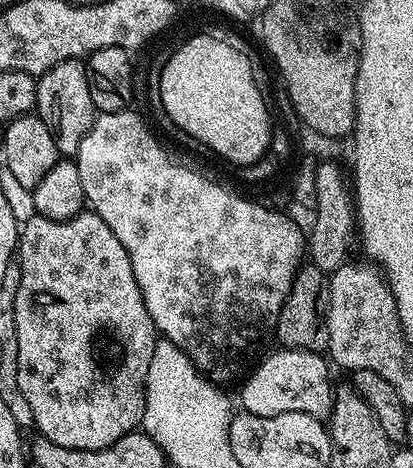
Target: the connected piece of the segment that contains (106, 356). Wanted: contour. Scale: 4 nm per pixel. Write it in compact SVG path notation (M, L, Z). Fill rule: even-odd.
M80 213L72 219L53 221L43 215L34 215L27 223L22 224L17 244L17 262L21 269L21 285L17 285L17 385L21 393L25 393L25 401L29 401L29 409L33 409L33 427L42 438L53 441L55 445L65 445L65 449L78 451L96 451L105 449L125 437L130 431L142 424L145 413L147 374L149 361L153 361L153 349L157 332L153 317L149 317L149 309L141 297L141 289L137 285L137 277L133 277L133 265L129 261L129 253L125 253L125 245L117 241L113 229L101 221L94 213Z

